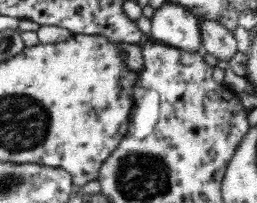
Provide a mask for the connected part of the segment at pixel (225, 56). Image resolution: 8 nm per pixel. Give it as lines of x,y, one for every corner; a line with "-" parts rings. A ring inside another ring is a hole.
199,18
203,34
203,50
214,61
229,63
237,55
237,41
230,31
218,23

